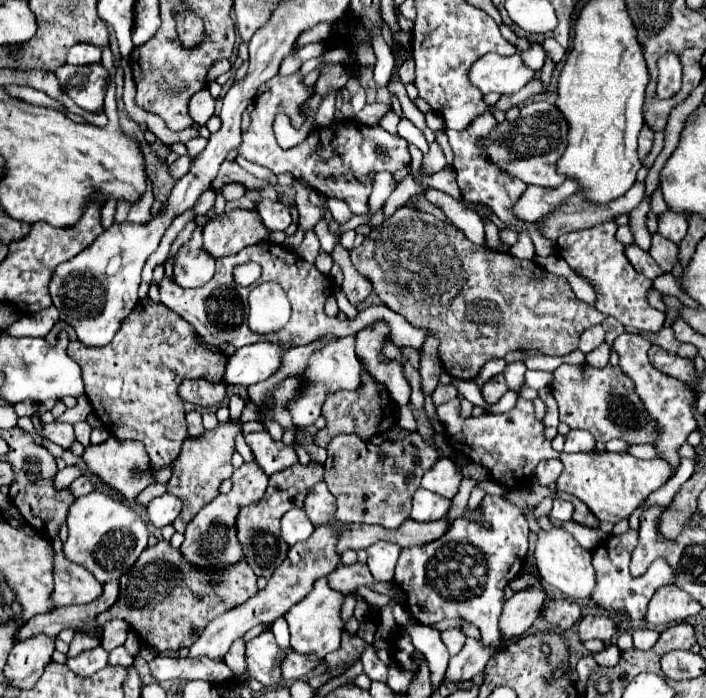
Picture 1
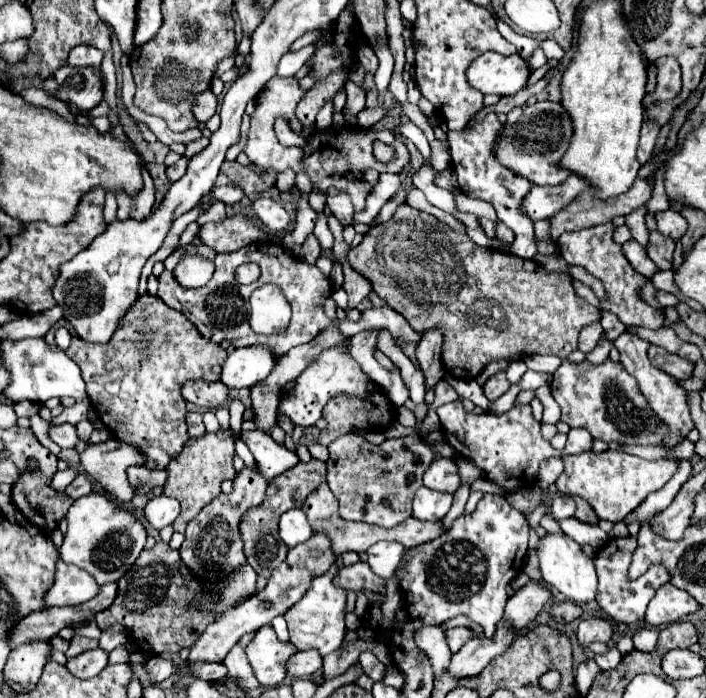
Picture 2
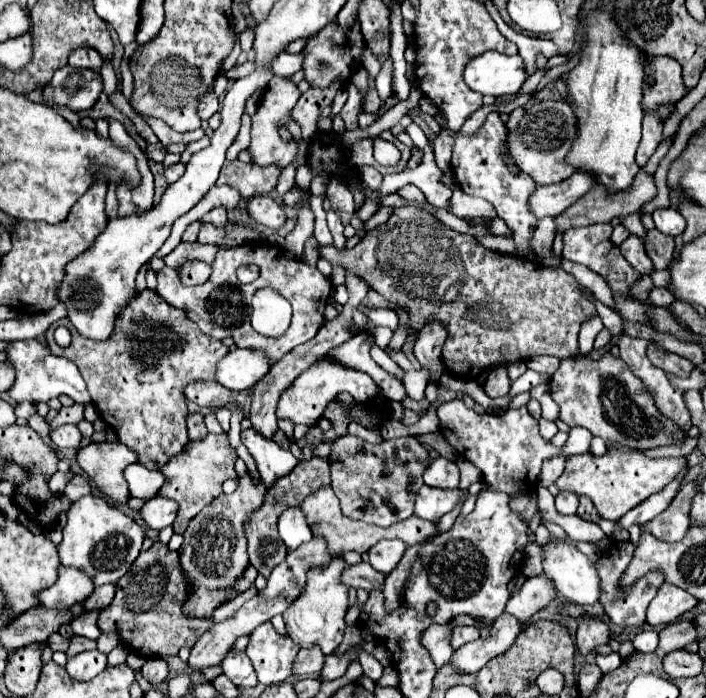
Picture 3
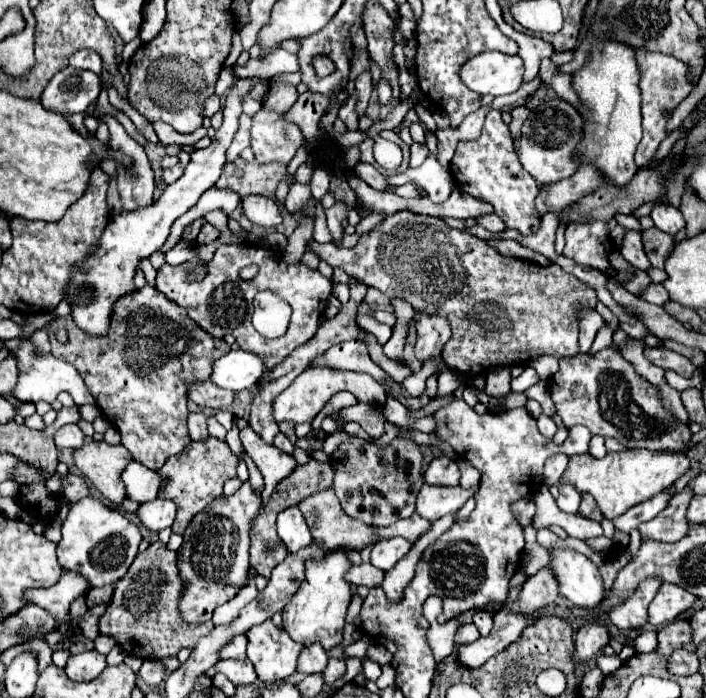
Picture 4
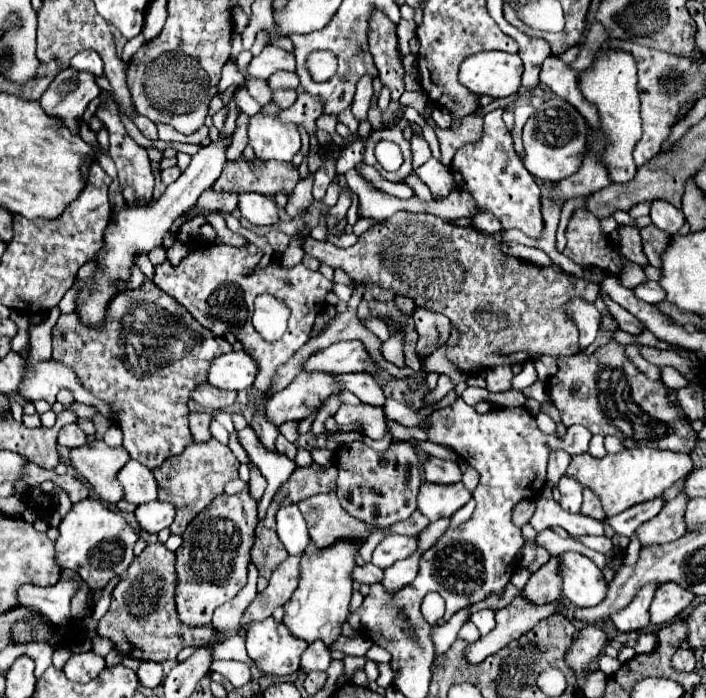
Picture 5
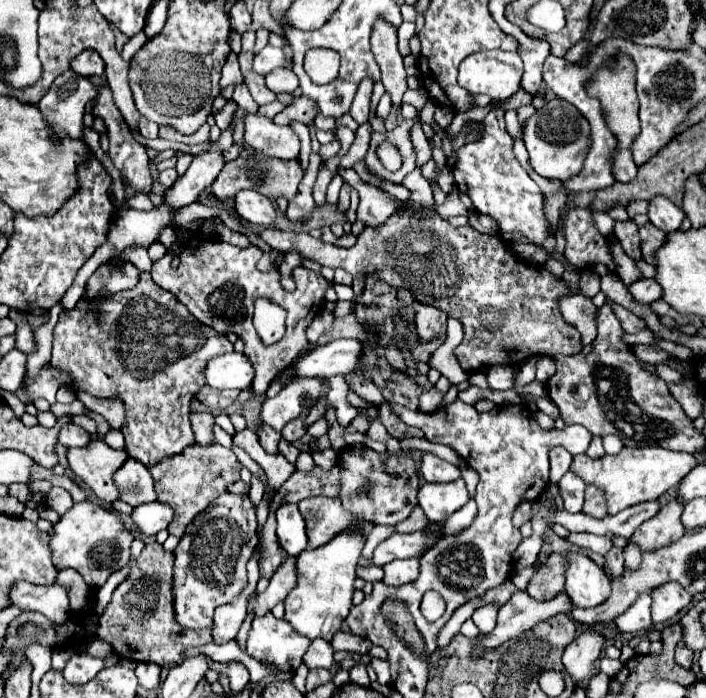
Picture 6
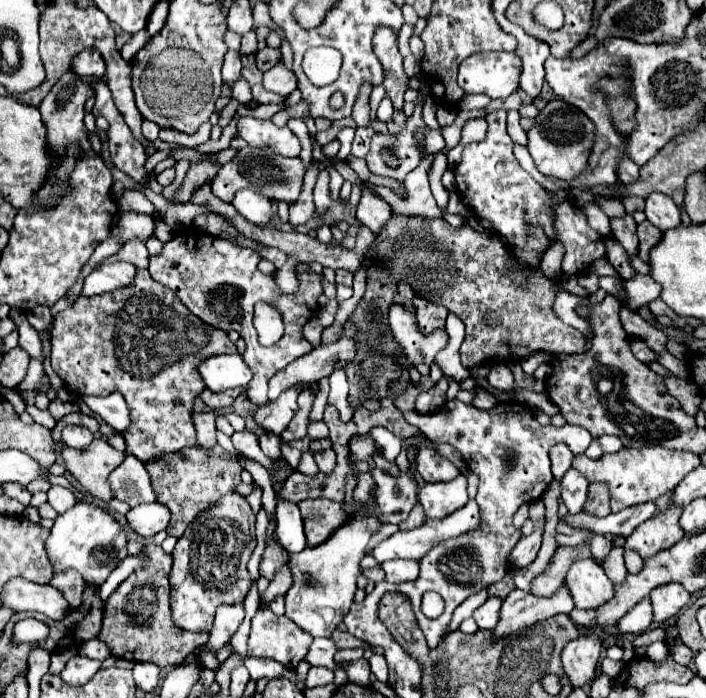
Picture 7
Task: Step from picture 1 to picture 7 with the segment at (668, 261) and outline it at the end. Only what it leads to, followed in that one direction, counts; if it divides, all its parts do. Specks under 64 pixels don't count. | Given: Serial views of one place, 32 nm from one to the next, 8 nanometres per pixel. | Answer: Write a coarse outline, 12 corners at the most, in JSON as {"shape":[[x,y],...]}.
{"shape":[[648,220],[638,224],[640,252],[650,262],[650,250],[662,240],[664,232]]}

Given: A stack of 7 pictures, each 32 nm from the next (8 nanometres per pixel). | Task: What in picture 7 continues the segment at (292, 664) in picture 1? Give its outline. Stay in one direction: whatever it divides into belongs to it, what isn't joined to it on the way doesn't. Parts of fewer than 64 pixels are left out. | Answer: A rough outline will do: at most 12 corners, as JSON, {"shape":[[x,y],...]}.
{"shape":[[314,638],[306,654],[310,666],[332,670],[336,644],[332,638]]}

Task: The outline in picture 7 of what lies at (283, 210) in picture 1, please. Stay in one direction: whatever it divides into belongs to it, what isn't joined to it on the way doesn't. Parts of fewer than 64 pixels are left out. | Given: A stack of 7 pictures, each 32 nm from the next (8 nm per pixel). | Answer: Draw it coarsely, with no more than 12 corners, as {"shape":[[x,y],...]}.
{"shape":[[254,190],[236,192],[232,204],[248,222],[268,224],[272,202]]}

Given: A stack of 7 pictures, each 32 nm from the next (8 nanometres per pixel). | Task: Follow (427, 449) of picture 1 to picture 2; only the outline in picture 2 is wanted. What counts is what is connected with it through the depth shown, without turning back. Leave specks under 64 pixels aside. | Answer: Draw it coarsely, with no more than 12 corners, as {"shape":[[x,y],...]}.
{"shape":[[420,434],[328,446],[342,520],[394,528],[436,452]]}

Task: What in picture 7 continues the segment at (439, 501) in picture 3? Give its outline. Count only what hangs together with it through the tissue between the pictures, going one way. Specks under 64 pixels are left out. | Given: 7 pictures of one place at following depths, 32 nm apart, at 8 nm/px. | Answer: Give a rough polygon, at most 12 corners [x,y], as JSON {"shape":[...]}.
{"shape":[[466,478],[424,484],[418,502],[444,518],[468,502]]}

